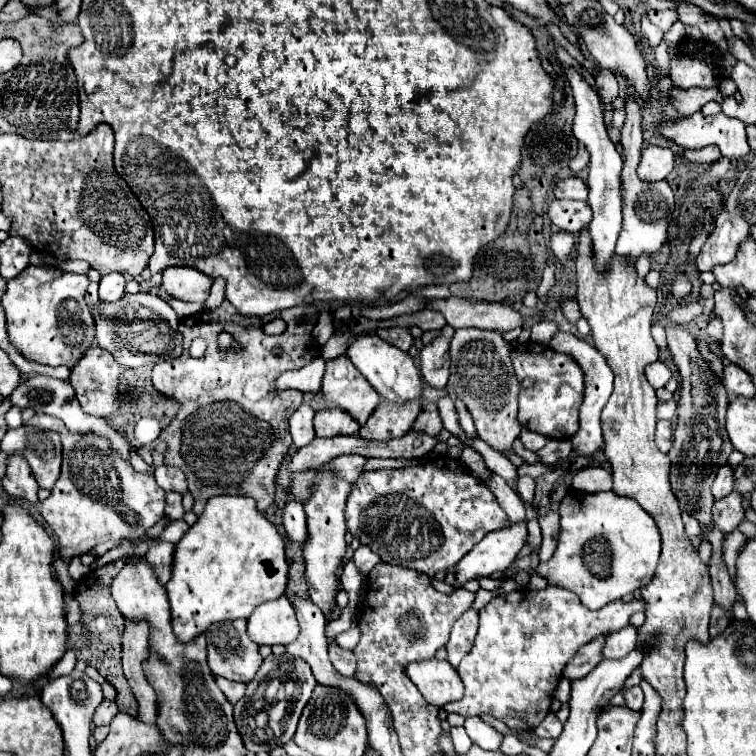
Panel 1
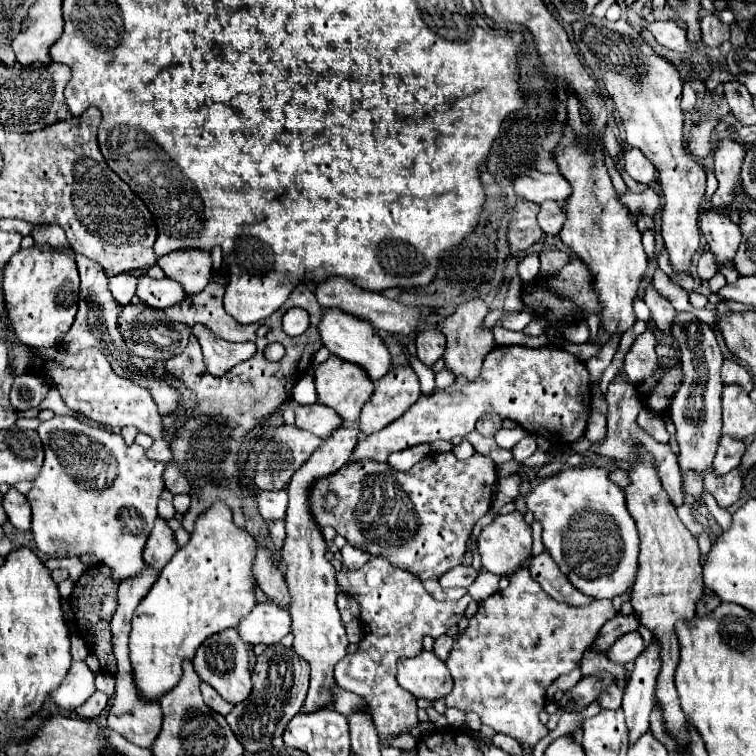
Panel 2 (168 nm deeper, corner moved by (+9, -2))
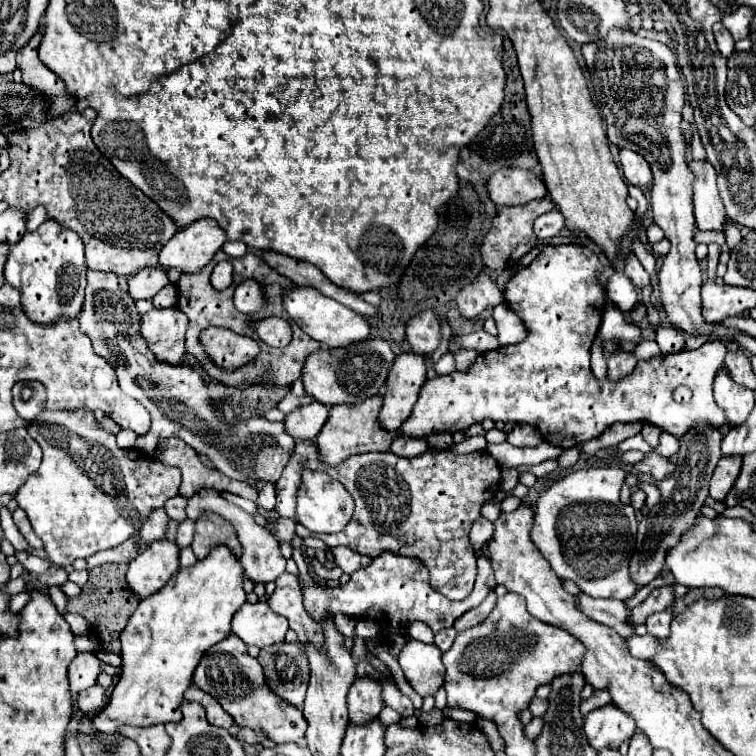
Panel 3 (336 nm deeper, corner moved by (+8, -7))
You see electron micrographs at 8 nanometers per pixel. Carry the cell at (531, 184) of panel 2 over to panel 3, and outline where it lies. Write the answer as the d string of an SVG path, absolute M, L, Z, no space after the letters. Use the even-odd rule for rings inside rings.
M502 168L494 172L486 182L486 190L496 206L516 206L546 196L544 182L522 168Z

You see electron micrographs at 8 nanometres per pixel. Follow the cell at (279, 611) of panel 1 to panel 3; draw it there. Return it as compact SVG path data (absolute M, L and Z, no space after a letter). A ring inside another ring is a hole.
M266 602L244 604L232 620L232 634L238 636L244 644L252 644L258 648L284 642L288 632L286 618L268 608Z

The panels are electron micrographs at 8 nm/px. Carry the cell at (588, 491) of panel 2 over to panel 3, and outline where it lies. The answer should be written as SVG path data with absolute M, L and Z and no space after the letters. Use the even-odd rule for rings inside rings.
M620 466L614 468L588 468L588 470L576 470L550 486L536 502L536 514L534 514L534 530L532 540L544 554L544 558L550 562L552 570L566 580L572 580L580 586L580 590L594 598L616 598L616 600L628 600L634 596L638 588L634 588L634 582L628 574L628 562L634 554L634 534L638 528L638 522L634 518L634 508L622 504L620 500L620 488L626 480L628 472Z

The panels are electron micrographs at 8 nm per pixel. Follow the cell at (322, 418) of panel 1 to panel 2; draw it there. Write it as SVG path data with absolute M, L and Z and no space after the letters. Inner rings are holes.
M321 403L297 407L295 409L295 423L299 429L305 429L321 439L329 437L333 431L343 427L343 419L337 415L337 411L321 405Z

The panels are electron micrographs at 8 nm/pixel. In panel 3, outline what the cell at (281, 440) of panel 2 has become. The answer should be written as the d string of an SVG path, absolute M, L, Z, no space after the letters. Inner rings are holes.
M88 270L86 302L78 320L82 332L92 340L94 352L114 366L120 388L128 396L140 400L152 416L150 432L136 440L136 450L152 455L158 440L176 436L190 444L198 454L206 454L214 468L228 478L250 484L256 484L256 480L278 482L296 444L296 440L284 432L282 422L268 422L262 416L250 416L236 424L220 420L212 406L208 384L194 366L160 364L150 348L146 348L146 340L142 340L140 334L140 314L134 300L130 300L130 294L120 288L116 274Z

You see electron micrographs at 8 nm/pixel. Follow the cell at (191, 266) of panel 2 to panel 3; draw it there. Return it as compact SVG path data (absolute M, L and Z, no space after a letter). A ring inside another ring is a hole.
M210 218L196 220L194 224L180 228L168 240L168 244L160 252L160 266L162 268L178 268L180 272L196 272L212 260L212 256L222 248L224 242L226 242L226 232L222 232L222 228L218 228L216 220L210 220Z

